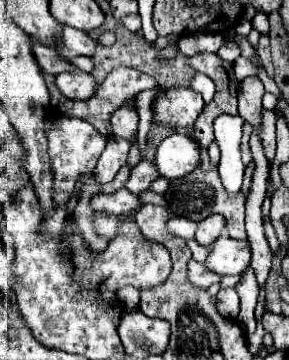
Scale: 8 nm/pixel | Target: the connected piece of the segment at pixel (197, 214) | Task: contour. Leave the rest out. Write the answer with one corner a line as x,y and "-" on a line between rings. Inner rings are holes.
200,146
200,153
199,166
191,174
187,174
183,180
175,180
169,184
169,192
167,192
169,196
165,196
167,208
171,214
183,216
183,218
189,218
195,222
207,218
209,214
221,214
227,220
229,236
243,240
245,238
245,224
243,224
243,220
245,220
245,198
241,192
239,194
227,194
225,188
221,186
217,168
210,162
207,149

